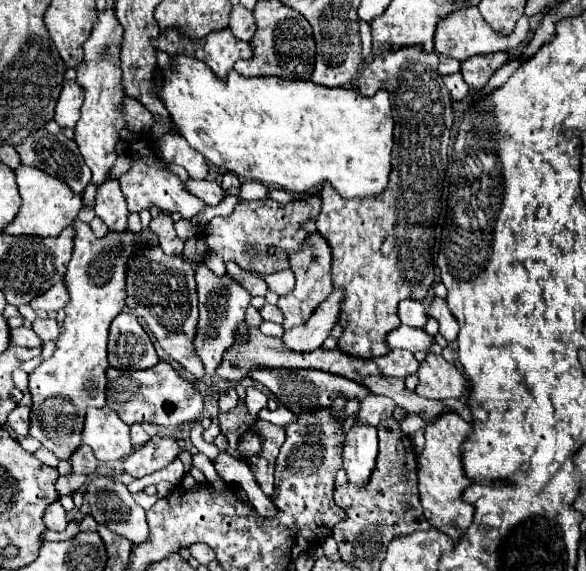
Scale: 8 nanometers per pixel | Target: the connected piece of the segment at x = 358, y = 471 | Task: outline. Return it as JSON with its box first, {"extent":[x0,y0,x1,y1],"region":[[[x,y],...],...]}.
{"extent":[342,424,377,486],"region":[[[355,424],[345,436],[342,460],[347,480],[357,486],[365,486],[375,470],[377,460],[377,430],[373,426]]]}

